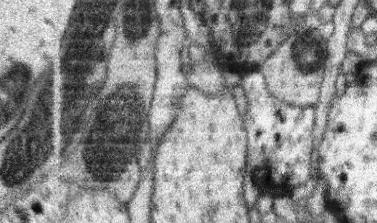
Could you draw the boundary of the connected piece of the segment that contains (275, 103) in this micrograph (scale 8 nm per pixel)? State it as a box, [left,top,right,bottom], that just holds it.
[242,69,318,197]

